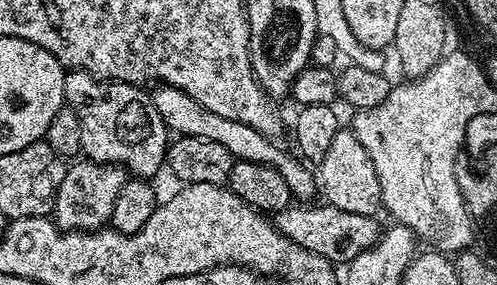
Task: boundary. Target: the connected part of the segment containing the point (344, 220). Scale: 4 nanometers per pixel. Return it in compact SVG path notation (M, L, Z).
M293 205L275 212L274 226L281 231L294 245L302 245L302 249L310 249L310 253L318 253L318 257L326 257L334 265L346 265L358 253L366 253L366 249L380 240L382 223L379 218L362 213L346 213L346 209L338 209L321 205Z

